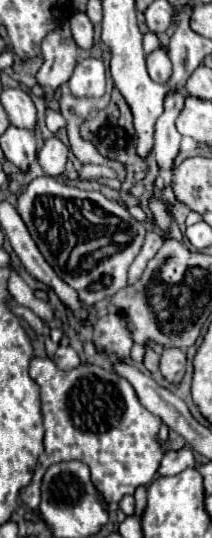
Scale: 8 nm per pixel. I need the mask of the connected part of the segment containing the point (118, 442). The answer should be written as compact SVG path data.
M33 358L29 376L37 382L41 392L41 412L45 424L45 452L39 456L37 472L33 482L21 490L21 500L29 508L37 508L41 502L41 478L51 464L79 460L91 468L91 482L95 484L97 492L101 492L107 504L117 504L125 494L133 494L137 486L147 486L153 482L159 462L163 458L157 432L163 424L159 416L153 416L145 406L141 406L133 386L129 380L121 378L115 370L105 370L93 364L81 364L75 370L61 372L49 358Z

